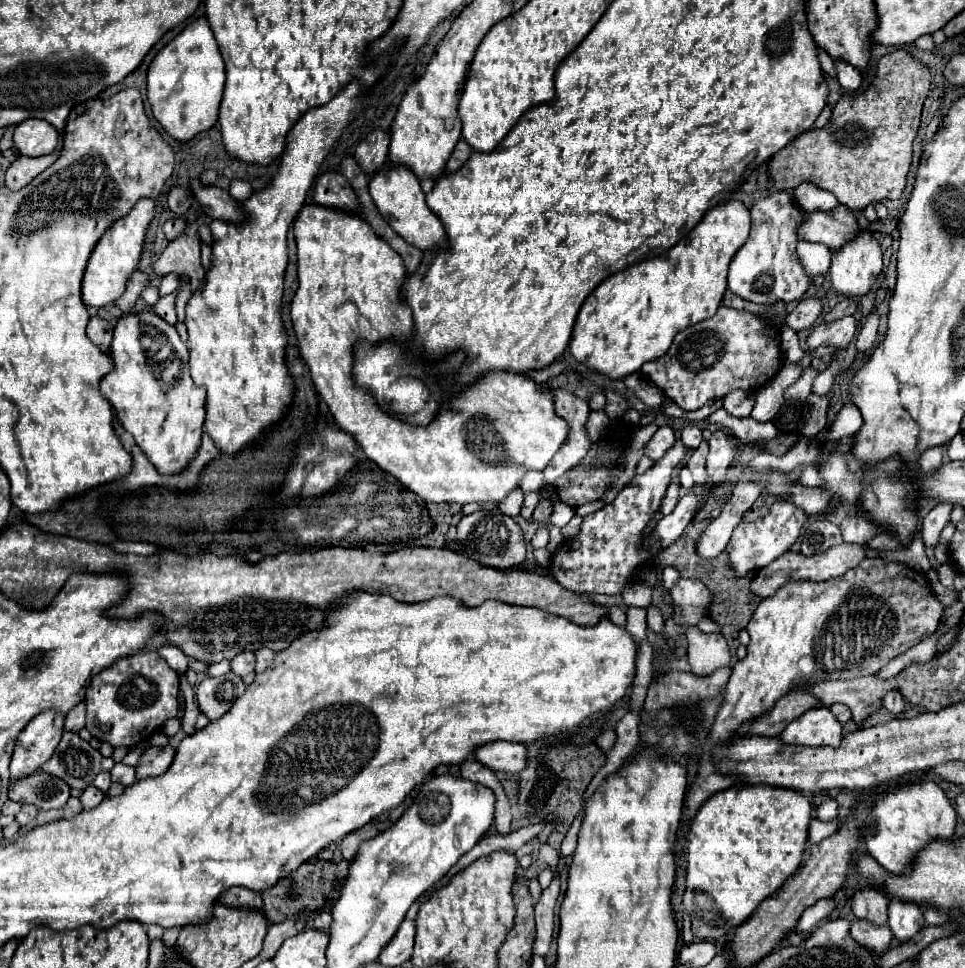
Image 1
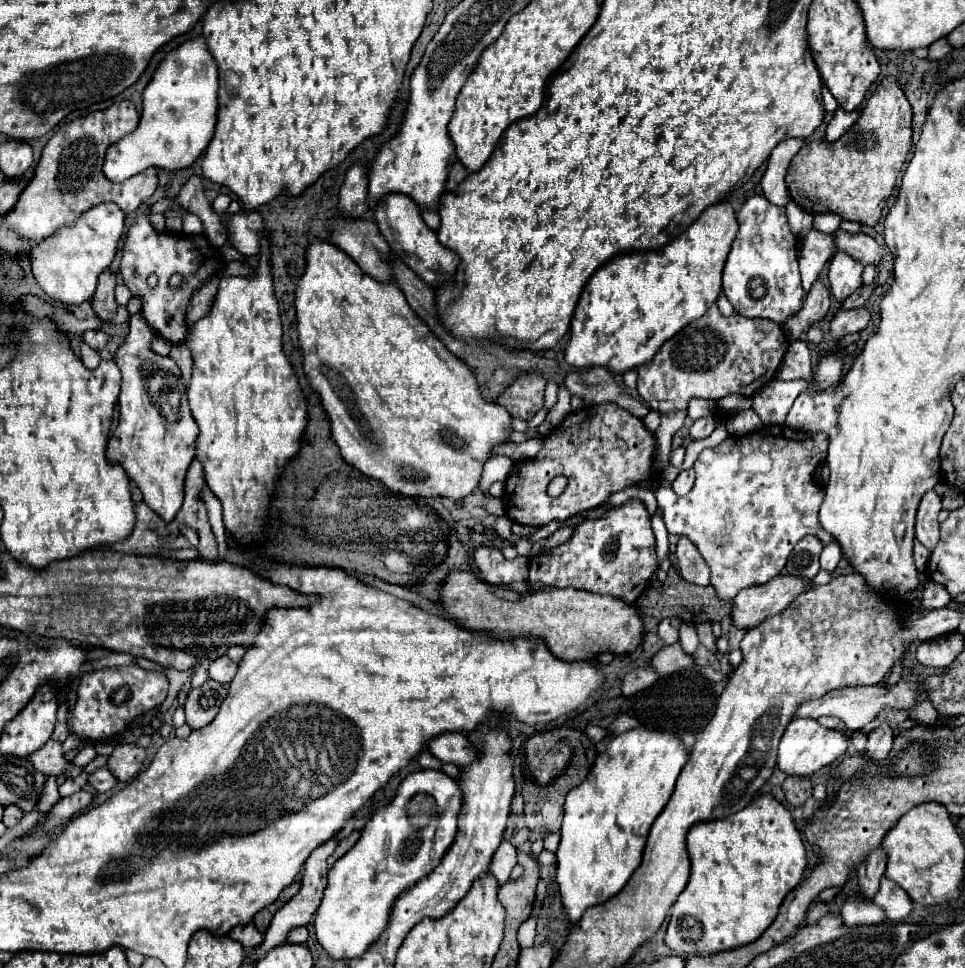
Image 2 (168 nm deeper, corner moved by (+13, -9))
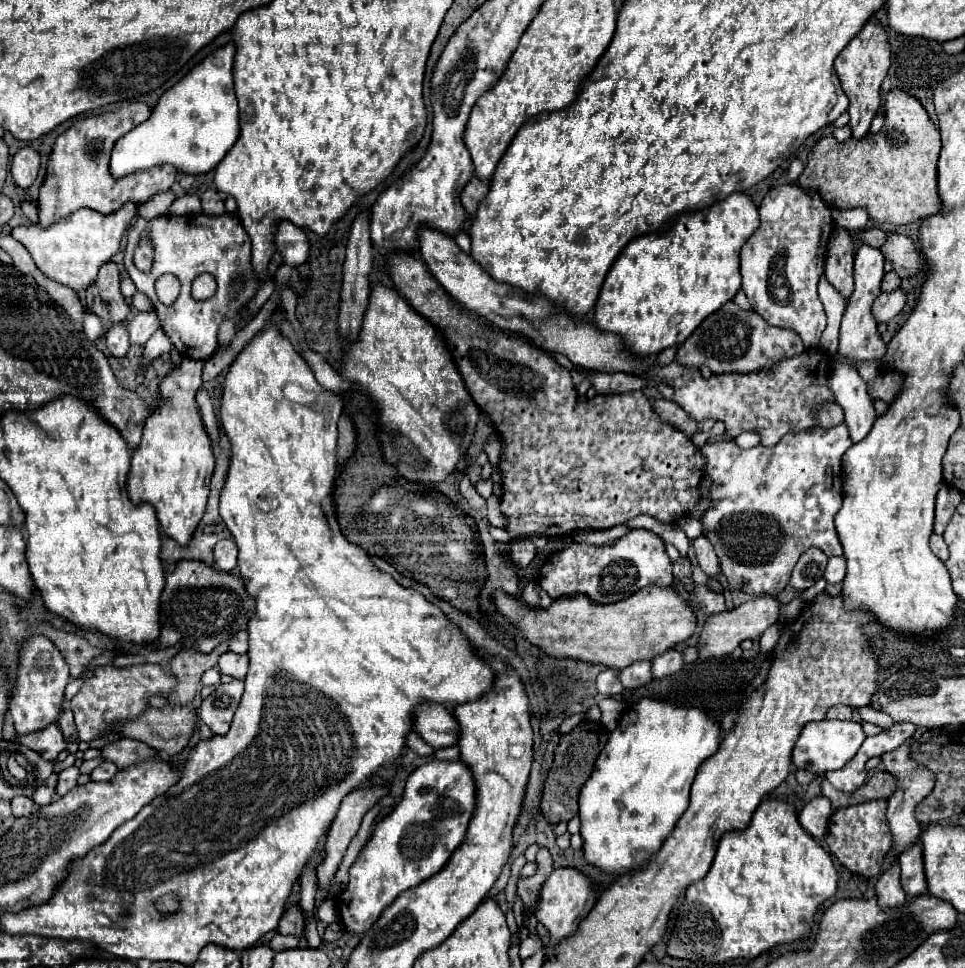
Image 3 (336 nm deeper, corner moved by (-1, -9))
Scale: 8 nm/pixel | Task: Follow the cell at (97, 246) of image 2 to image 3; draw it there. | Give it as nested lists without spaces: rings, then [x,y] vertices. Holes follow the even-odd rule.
[[[127,201],[123,207],[107,217],[91,209],[79,209],[49,227],[19,225],[13,228],[11,235],[31,253],[41,273],[57,283],[71,287],[73,291],[81,291],[87,289],[91,281],[95,281],[99,265],[107,263],[119,251],[121,237],[129,227],[129,221],[135,217],[135,209],[137,205],[133,201]]]

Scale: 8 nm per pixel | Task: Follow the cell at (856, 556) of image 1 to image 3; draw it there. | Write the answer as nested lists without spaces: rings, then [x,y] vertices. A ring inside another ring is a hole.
[[[755,597],[751,601],[745,601],[743,605],[739,605],[733,611],[711,615],[705,621],[703,631],[699,635],[699,641],[695,645],[697,653],[699,653],[699,659],[705,661],[705,659],[711,659],[711,657],[731,655],[741,645],[741,641],[761,637],[765,629],[769,629],[771,625],[775,625],[779,621],[779,609],[781,609],[781,605],[775,597]]]

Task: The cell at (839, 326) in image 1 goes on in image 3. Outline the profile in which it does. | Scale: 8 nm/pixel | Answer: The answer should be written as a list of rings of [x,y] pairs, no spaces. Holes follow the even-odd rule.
[[[901,287],[895,291],[889,291],[889,293],[881,293],[873,305],[873,313],[875,313],[877,323],[885,323],[885,321],[893,319],[895,315],[899,315],[901,309],[905,307],[905,303],[907,303],[907,295]]]

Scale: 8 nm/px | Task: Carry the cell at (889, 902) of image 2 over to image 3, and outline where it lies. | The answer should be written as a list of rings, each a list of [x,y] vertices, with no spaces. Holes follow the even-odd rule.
[[[913,843],[911,847],[903,849],[899,855],[899,865],[901,865],[903,889],[907,889],[907,895],[915,897],[919,893],[927,893],[921,843]]]

